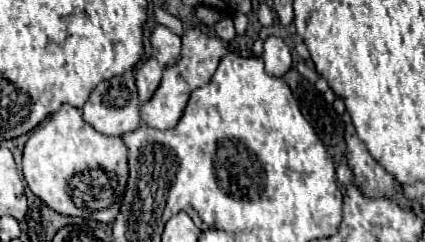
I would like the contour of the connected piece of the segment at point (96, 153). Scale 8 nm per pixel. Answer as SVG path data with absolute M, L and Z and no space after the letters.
M63 104L57 114L47 118L35 128L23 150L23 174L31 192L41 198L49 208L59 214L91 218L103 224L111 224L121 208L125 186L129 178L129 154L121 136L105 136L83 120L83 114L71 104Z

